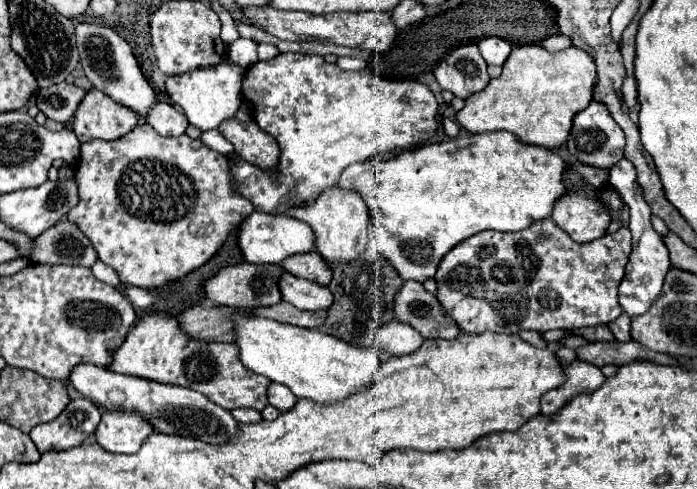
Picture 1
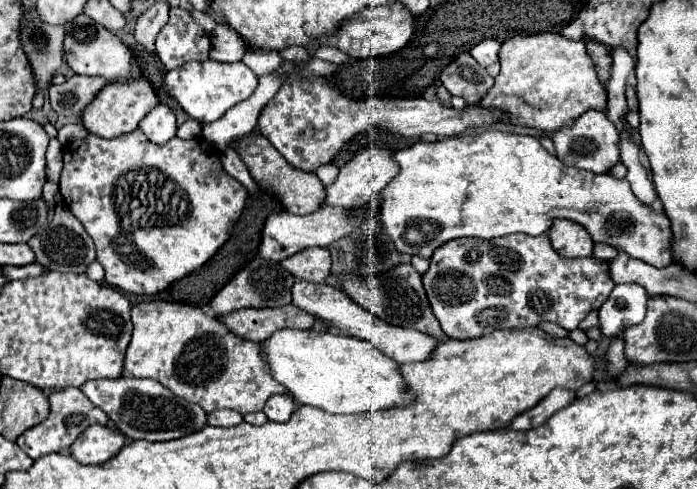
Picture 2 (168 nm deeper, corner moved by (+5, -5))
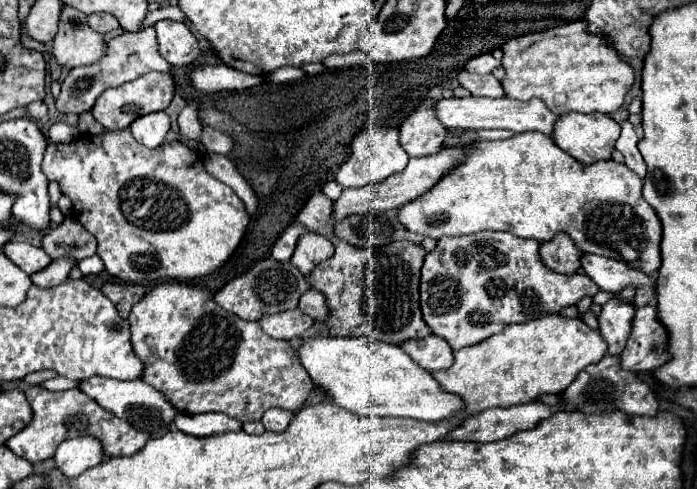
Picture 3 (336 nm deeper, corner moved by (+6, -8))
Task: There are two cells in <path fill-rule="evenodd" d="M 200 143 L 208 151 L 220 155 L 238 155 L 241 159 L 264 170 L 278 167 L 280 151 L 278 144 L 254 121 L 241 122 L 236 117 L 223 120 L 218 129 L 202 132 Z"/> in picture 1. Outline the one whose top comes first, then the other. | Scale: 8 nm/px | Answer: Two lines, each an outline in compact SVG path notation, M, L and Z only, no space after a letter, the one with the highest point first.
M236 117L223 120L218 131L234 146L241 159L264 170L278 167L280 151L278 144L267 132L263 132L254 121L241 122Z
M218 129L207 130L207 132L202 133L200 143L203 144L204 148L208 148L208 151L214 151L228 157L235 154L233 144L227 141L226 138L219 133Z

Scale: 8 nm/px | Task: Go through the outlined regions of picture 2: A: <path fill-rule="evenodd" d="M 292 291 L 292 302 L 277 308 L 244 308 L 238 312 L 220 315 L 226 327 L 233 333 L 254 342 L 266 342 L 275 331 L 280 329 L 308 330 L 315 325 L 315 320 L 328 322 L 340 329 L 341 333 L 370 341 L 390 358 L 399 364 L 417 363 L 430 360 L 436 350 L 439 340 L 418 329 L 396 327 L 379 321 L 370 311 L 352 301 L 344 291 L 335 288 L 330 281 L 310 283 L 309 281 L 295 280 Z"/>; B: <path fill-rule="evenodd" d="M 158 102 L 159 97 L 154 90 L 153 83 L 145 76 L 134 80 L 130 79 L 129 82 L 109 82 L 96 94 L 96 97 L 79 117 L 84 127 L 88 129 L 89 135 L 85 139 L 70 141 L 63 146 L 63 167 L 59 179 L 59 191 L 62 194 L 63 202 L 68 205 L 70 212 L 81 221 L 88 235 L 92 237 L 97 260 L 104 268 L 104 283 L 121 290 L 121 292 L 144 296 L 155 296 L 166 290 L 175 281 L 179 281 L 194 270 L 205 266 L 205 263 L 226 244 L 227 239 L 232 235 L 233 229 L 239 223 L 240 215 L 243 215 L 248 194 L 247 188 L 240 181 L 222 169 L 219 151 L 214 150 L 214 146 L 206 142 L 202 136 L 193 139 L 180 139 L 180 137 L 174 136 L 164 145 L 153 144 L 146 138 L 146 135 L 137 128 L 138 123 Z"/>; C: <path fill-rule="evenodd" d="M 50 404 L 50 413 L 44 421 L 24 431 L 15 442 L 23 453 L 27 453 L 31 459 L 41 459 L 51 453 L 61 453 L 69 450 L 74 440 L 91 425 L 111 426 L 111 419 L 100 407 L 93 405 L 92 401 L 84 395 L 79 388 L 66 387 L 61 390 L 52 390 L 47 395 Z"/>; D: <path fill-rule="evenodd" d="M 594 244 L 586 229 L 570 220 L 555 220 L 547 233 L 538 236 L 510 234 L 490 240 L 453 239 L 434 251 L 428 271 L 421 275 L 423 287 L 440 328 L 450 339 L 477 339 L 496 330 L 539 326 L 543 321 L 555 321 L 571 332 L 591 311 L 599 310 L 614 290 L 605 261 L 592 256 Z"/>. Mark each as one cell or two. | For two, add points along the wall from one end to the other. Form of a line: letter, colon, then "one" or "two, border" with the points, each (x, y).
A: two, border (291, 304), (295, 304), (305, 310), (315, 319)
B: two, border (136, 128), (112, 138), (102, 137), (98, 134), (89, 134)
C: one
D: two, border (547, 233), (549, 244), (559, 254), (568, 258), (591, 256)

